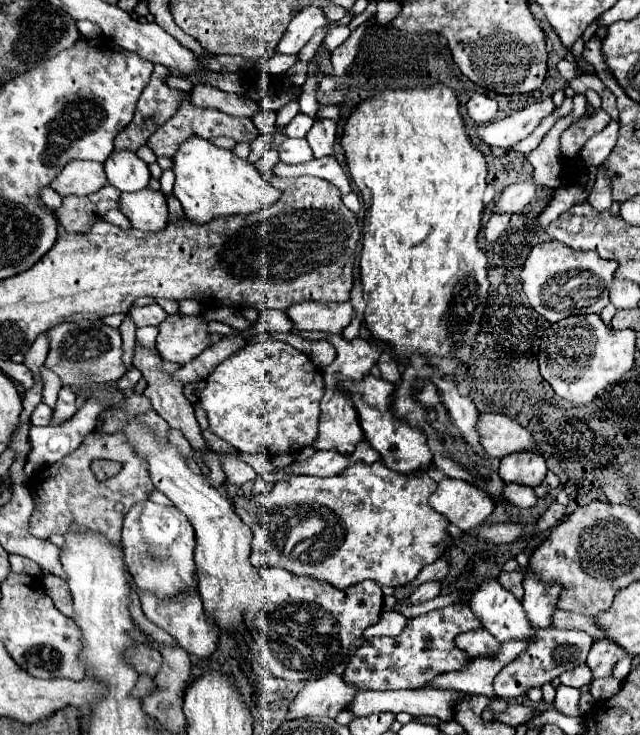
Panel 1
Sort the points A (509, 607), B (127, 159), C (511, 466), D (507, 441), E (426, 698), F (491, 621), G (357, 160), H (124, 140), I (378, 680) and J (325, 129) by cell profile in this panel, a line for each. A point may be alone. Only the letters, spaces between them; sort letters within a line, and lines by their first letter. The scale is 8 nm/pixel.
A F
B
C
D
E
G
H
I
J

